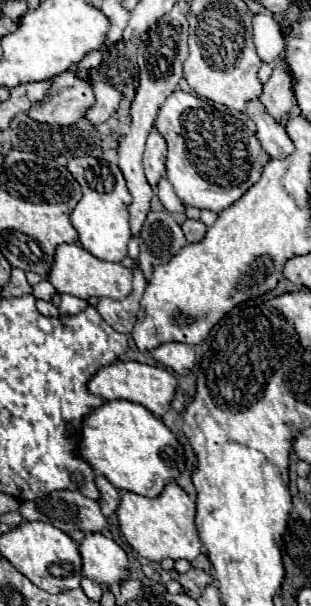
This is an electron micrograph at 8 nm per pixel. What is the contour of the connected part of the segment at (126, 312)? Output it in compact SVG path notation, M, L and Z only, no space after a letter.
M135 268L135 272L133 272L133 292L123 300L101 298L99 304L97 304L97 312L117 332L129 334L133 330L133 324L135 324L135 318L137 318L139 300L141 300L143 290L145 290L145 276L139 268Z

